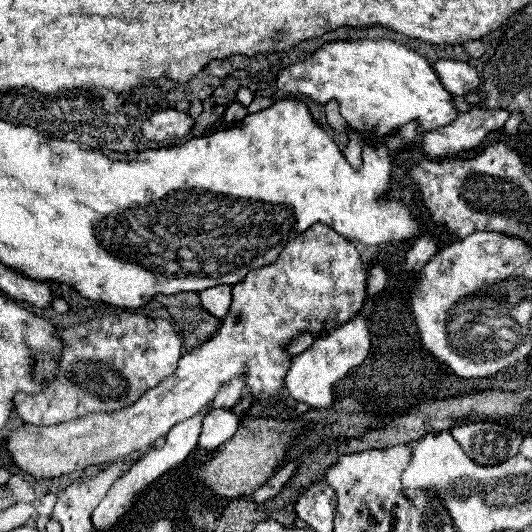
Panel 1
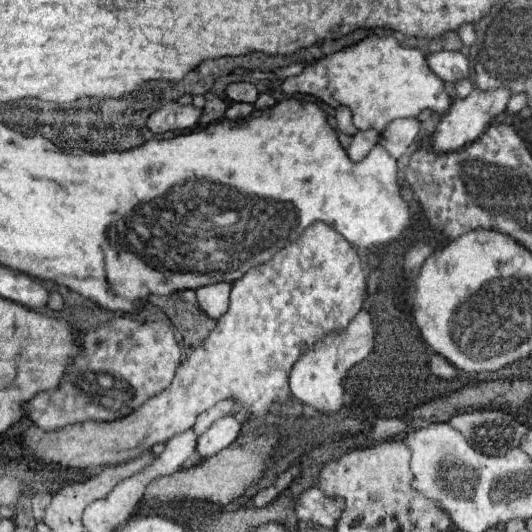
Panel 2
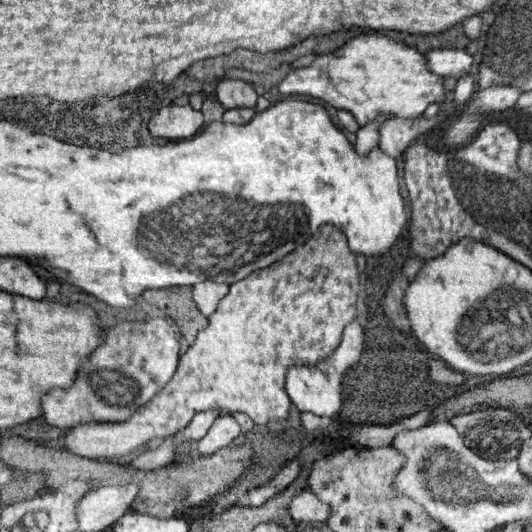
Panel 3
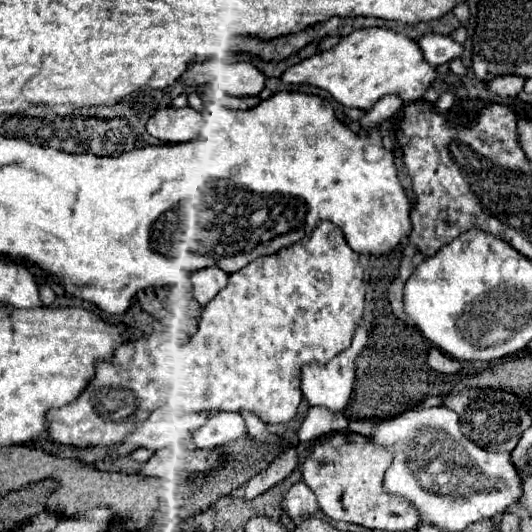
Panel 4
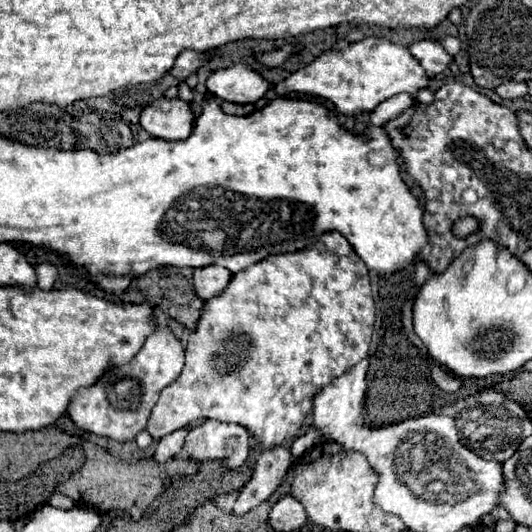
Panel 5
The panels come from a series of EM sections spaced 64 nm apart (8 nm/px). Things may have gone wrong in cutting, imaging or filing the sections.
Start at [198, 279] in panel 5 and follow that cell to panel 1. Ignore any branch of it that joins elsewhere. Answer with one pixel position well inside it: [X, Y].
[216, 300]

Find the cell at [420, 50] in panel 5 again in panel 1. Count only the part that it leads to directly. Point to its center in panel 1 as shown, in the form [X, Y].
[459, 78]

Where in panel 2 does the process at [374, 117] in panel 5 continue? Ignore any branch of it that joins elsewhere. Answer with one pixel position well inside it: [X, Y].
[363, 143]

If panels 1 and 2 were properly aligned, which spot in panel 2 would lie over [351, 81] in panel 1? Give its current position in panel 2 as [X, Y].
[361, 88]

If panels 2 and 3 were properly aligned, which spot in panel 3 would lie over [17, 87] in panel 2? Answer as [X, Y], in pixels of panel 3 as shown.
[22, 83]

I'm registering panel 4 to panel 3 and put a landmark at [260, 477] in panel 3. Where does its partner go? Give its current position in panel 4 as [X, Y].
[260, 469]

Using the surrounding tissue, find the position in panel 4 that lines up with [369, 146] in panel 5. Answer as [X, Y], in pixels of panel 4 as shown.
[367, 140]

